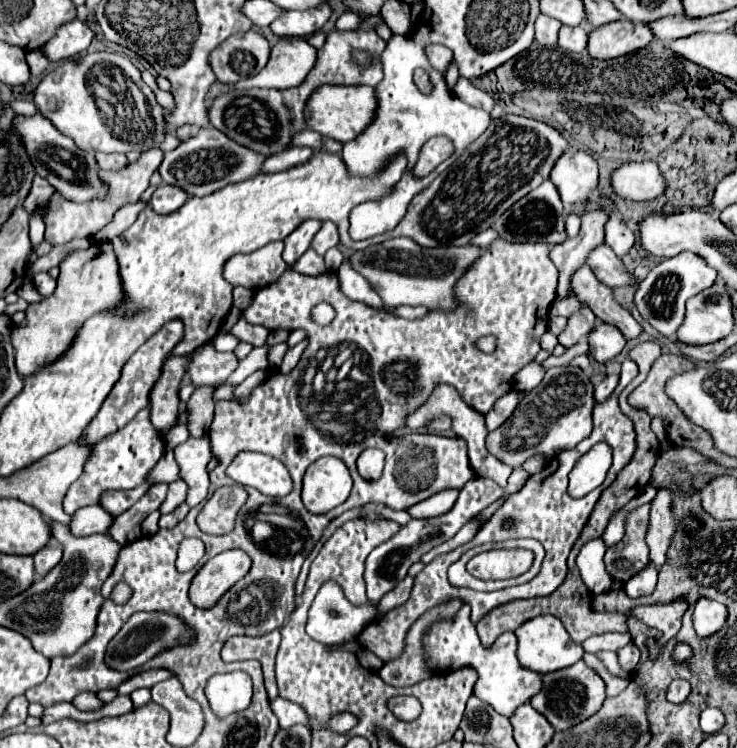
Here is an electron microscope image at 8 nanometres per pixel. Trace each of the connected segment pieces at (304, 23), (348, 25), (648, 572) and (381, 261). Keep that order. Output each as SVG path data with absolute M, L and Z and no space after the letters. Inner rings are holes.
M323 2L321 6L303 12L287 10L271 24L271 30L277 36L309 36L331 18L331 12L333 8L329 2Z
M341 14L339 18L337 18L337 30L355 30L357 26L359 26L359 22L361 22L361 18L357 16L357 14Z
M651 562L649 566L645 566L645 570L639 570L633 578L629 578L629 582L625 582L623 588L631 598L651 594L655 590L655 584L657 584L657 574L659 574L659 570Z
M393 238L381 244L373 244L365 250L355 252L349 262L353 270L367 278L367 282L377 290L385 308L395 308L401 304L417 306L425 304L429 310L453 308L453 284L465 272L467 266L479 258L483 250L475 246L441 246L441 248L421 248L409 238Z

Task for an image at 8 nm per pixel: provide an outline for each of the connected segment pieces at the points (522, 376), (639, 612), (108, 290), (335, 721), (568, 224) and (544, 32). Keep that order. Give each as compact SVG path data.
M531 362L515 375L514 385L519 391L530 392L541 383L544 374L541 364Z
M675 598L669 604L635 606L635 618L645 622L647 626L661 630L663 638L671 640L681 628L681 618L685 610L687 610L687 602L681 602L681 598Z
M96 242L87 250L73 252L61 262L59 268L61 274L57 280L57 290L49 298L43 298L37 304L29 304L29 308L25 310L25 320L19 324L19 328L11 328L15 364L21 376L29 376L39 366L45 366L59 358L73 342L73 336L77 334L77 328L85 322L85 318L93 316L95 312L113 308L121 302L119 266L111 242Z
M337 714L331 718L329 724L335 732L347 732L357 724L357 718L351 718L351 714Z
M565 214L565 228L567 228L567 236L569 236L569 238L575 238L575 236L577 236L579 226L581 226L579 216L575 216L575 214Z
M539 14L535 20L535 40L543 46L551 46L557 42L557 32L561 28L561 22Z

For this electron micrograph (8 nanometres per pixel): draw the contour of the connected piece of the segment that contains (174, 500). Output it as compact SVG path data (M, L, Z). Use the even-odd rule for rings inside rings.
M175 480L169 484L169 492L167 492L167 498L165 502L161 504L161 512L167 514L167 512L173 512L181 502L185 502L185 494L187 494L187 484L183 480Z

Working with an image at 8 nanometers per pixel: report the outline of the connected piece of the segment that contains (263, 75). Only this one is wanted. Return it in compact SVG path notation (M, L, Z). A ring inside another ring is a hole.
M281 38L273 48L269 62L257 76L249 76L243 82L237 82L235 89L251 88L295 88L299 86L307 72L315 64L317 50L303 38Z

